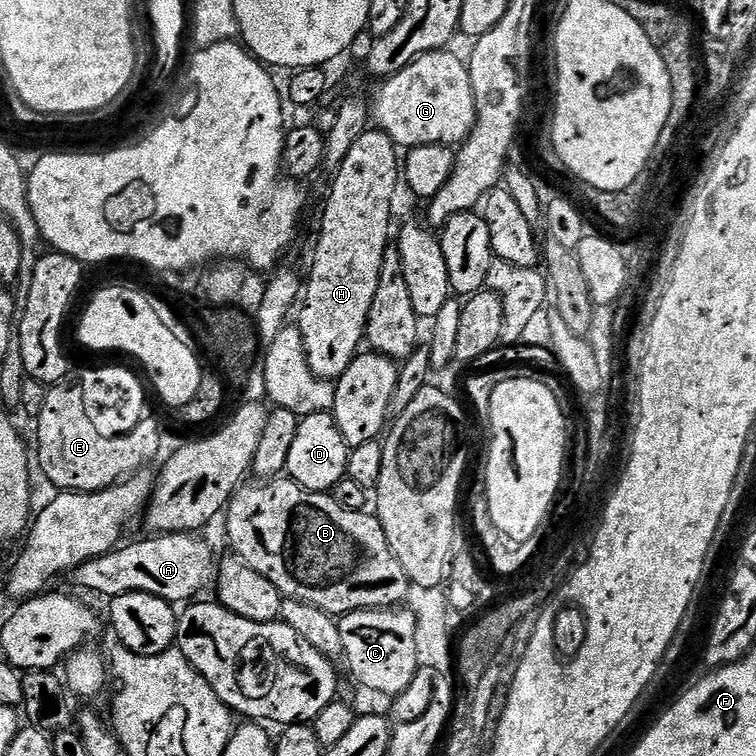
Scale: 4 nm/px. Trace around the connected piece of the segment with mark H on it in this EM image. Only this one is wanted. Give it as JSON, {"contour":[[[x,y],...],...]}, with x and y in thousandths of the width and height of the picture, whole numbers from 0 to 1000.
{"contour":[[[484,172],[474,183],[474,188],[468,188],[468,193],[463,193],[463,204],[458,204],[458,209],[450,216],[448,222],[443,224],[440,233],[444,234],[439,238],[439,250],[435,251],[434,266],[429,270],[429,287],[423,291],[423,313],[419,315],[418,329],[413,333],[413,356],[409,357],[407,365],[405,360],[405,380],[399,386],[399,406],[396,409],[396,413],[398,413],[397,425],[394,425],[394,433],[402,448],[405,474],[410,479],[410,489],[422,503],[435,505],[448,503],[452,495],[458,495],[463,479],[471,475],[479,456],[483,454],[487,422],[489,421],[489,405],[495,405],[495,389],[500,389],[500,368],[505,362],[505,347],[511,331],[516,325],[513,306],[519,302],[519,263],[524,259],[524,242],[530,242],[532,238],[532,212],[528,205],[524,208],[524,201],[526,202],[526,192],[511,176],[501,172]]]}

